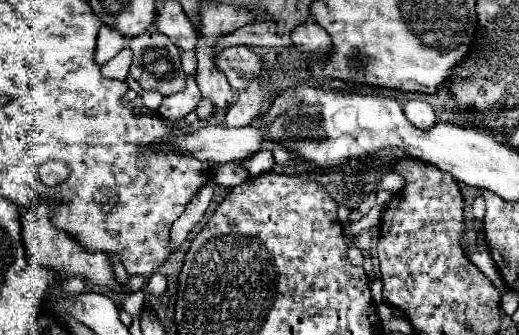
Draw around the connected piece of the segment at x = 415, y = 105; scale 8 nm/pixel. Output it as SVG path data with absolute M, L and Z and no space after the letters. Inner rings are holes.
M414 99L414 101L406 101L402 105L404 109L404 115L408 115L408 119L420 127L420 129L428 129L436 123L436 115L434 115L434 109L430 103L426 101L420 101L420 99Z

